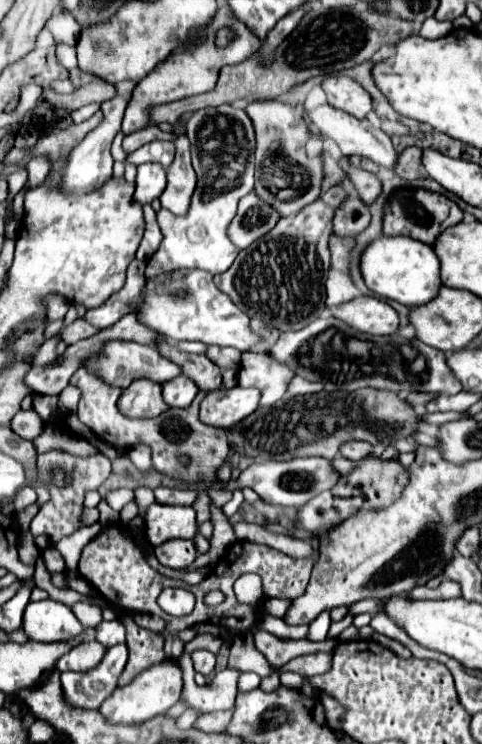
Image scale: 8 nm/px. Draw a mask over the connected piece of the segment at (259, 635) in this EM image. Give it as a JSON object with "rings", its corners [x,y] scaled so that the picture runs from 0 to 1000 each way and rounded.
{"rings":[[[533,845],[525,851],[525,859],[529,859],[529,870],[548,879],[571,899],[591,894],[608,883],[620,883],[620,880],[633,880],[633,878],[658,878],[666,872],[687,878],[699,870],[695,859],[674,859],[674,862],[620,859],[620,862],[612,862],[612,859],[571,856],[571,853],[562,853],[562,851],[546,848],[546,845]]]}

